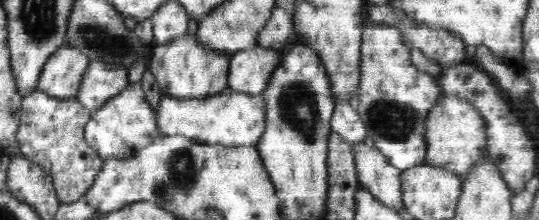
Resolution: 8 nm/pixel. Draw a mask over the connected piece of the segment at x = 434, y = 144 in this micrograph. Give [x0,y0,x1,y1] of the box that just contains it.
[426,94,487,181]

